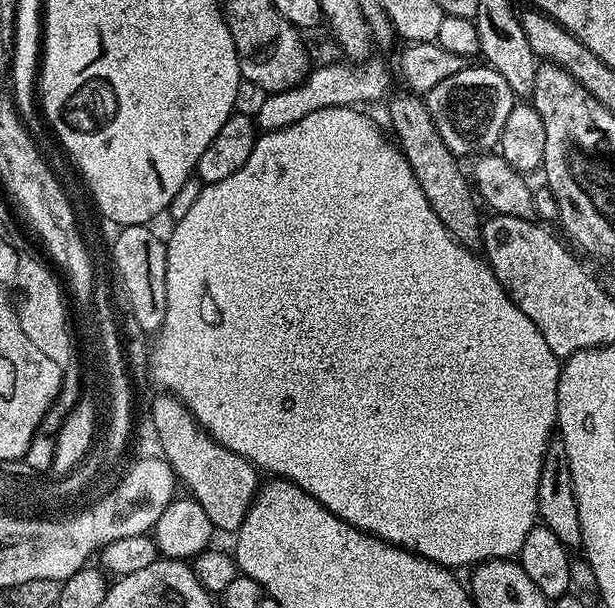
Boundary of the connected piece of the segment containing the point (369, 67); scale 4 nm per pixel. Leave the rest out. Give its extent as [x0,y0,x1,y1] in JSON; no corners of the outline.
[254,56,392,132]

